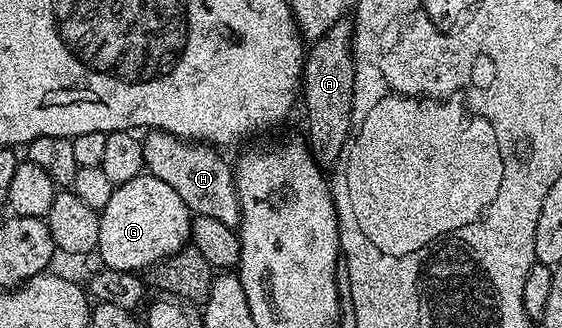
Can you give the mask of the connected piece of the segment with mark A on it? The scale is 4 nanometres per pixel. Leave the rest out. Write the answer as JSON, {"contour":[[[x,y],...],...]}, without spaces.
{"contour":[[[337,20],[319,40],[309,45],[302,66],[300,104],[306,107],[305,143],[318,167],[333,169],[350,138],[350,123],[354,109],[354,21]]]}

